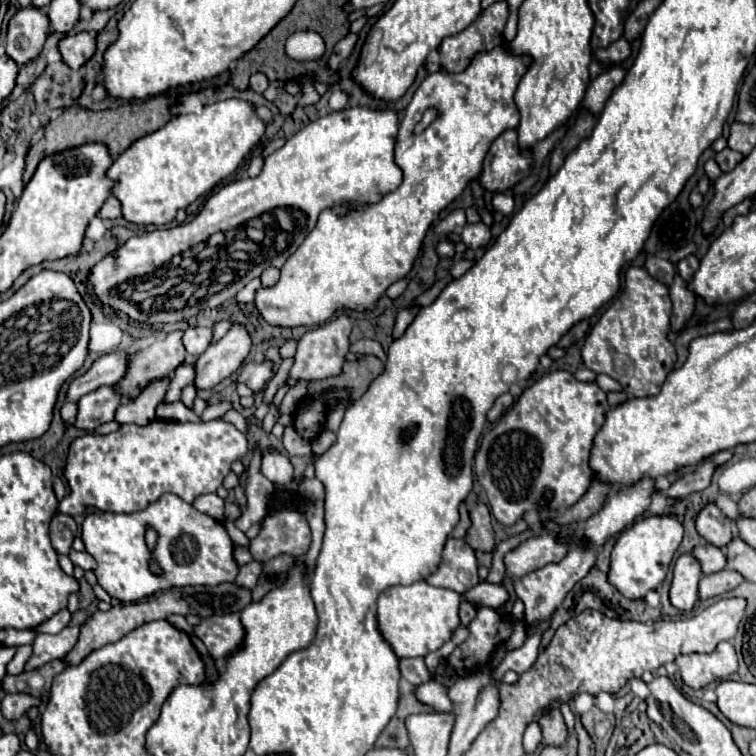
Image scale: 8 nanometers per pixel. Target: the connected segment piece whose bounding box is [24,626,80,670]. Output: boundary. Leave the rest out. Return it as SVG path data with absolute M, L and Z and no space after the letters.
M66 626L58 634L38 634L34 644L32 644L34 652L28 658L24 670L36 670L36 668L44 666L50 660L64 658L74 648L74 644L78 640L78 632L80 632L78 626L74 626L74 628Z

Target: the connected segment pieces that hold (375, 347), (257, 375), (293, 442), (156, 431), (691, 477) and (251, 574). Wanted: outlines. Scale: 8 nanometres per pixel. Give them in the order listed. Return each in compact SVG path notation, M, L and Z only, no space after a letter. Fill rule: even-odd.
M358 340L356 344L352 344L350 346L350 352L352 354L374 354L374 356L380 356L380 360L384 362L386 360L386 352L384 352L384 348L378 344L378 342L374 342L374 340Z
M260 362L260 364L246 364L242 368L242 372L238 374L238 380L240 384L246 384L248 388L252 388L254 392L260 392L264 390L264 384L274 376L272 372L272 362Z
M294 426L286 428L284 430L284 448L288 454L294 454L294 456L302 456L302 454L308 454L310 452L310 442L306 438L302 438Z
M152 420L146 426L122 424L106 436L86 434L76 438L68 450L62 474L68 480L70 496L58 504L58 510L70 516L84 514L86 508L138 512L168 492L180 496L184 502L194 502L200 494L216 492L230 472L230 464L242 460L246 452L246 436L224 420L202 424Z
M732 450L718 452L718 454L714 454L710 460L706 460L700 468L688 470L686 474L678 476L668 488L660 488L658 494L662 494L664 498L680 498L680 496L686 496L686 494L704 490L704 488L708 488L714 470L716 470L718 466L726 464L726 462L732 460L732 458L734 458L734 452L732 452Z
M250 562L250 564L246 564L246 566L240 568L234 584L240 586L240 588L250 588L252 590L256 586L256 582L258 582L260 572L262 572L262 566L258 562Z

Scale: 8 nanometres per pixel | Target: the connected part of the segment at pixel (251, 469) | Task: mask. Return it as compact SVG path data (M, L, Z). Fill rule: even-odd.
M254 450L254 456L248 466L248 480L246 480L246 498L248 498L248 508L242 512L242 516L234 522L236 528L246 532L252 524L260 522L266 514L268 498L274 492L274 484L260 474L260 450Z

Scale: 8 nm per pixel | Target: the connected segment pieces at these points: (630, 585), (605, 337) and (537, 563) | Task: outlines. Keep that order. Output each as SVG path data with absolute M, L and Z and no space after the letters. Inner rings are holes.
M664 514L664 516L646 516L632 526L628 526L620 538L614 544L612 550L612 564L608 578L628 598L642 598L648 590L658 588L670 568L672 556L676 548L682 542L682 522L678 520L676 514Z
M630 266L624 276L624 292L606 308L586 336L582 348L586 368L596 374L608 374L626 388L628 396L644 398L658 394L658 384L664 384L676 362L676 350L668 340L670 310L668 288L654 280L646 268Z
M544 532L540 536L532 536L532 538L524 540L520 546L516 546L514 550L510 550L504 556L506 572L504 572L504 580L502 580L502 586L508 590L510 598L500 608L496 608L496 612L504 612L504 614L512 612L512 606L518 598L514 592L514 580L528 576L530 572L540 570L550 562L562 560L568 550L570 550L568 544L560 544L548 532Z

